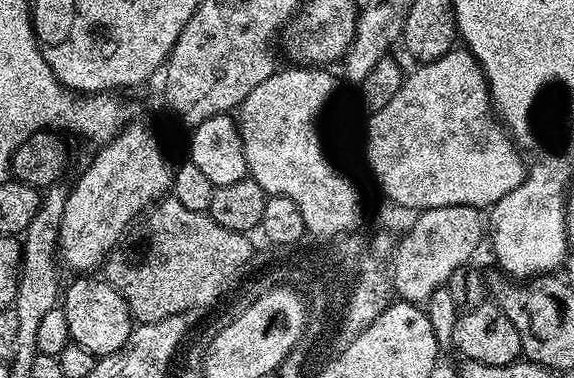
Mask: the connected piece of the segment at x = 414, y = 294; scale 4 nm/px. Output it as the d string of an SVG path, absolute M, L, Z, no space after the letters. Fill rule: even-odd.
M449 205L435 209L423 209L417 214L414 226L406 238L397 242L392 262L393 292L401 300L424 303L432 291L443 288L449 282L456 267L467 264L470 257L484 241L484 217L473 205Z

